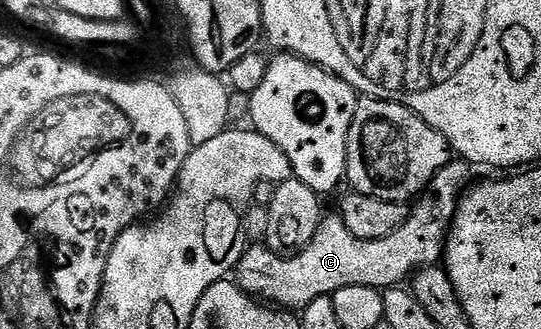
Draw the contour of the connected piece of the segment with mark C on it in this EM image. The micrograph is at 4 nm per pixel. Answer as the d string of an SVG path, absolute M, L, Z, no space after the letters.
M462 160L447 162L445 168L441 168L441 172L437 172L437 176L433 176L430 186L423 191L418 201L410 207L407 222L401 224L401 228L397 228L381 240L361 240L357 236L353 236L353 232L349 232L349 228L345 228L342 218L327 216L320 222L311 243L305 249L290 256L275 254L266 244L251 244L251 247L248 245L239 258L238 266L233 271L234 277L246 294L250 294L264 303L286 308L291 312L302 311L303 307L313 300L326 298L341 288L372 286L375 290L383 290L406 283L416 270L434 267L442 259L447 245L447 231L450 230L451 222L455 218L459 199L463 197L473 182L471 170L473 171L472 163Z

